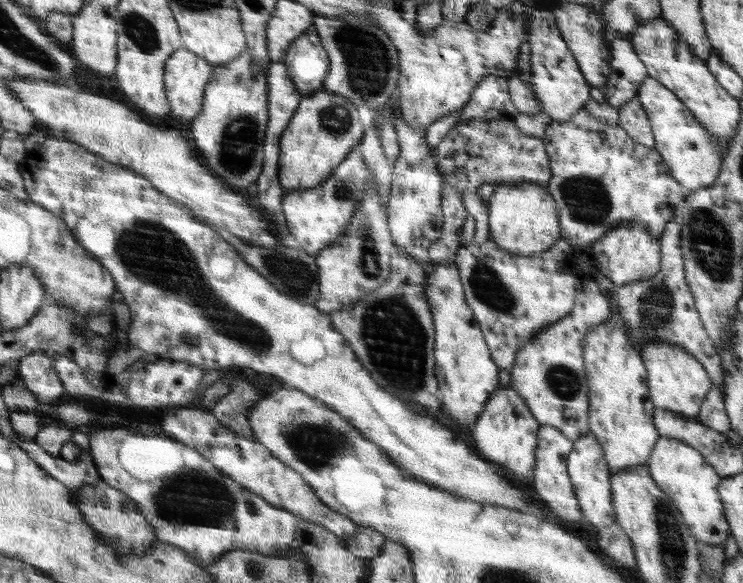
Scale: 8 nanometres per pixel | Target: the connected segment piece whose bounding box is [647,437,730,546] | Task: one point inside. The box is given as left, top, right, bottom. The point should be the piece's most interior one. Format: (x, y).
(682, 472)

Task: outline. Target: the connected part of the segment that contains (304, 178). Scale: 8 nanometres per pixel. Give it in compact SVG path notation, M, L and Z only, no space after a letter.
M324 88L304 95L280 138L279 180L283 194L321 185L353 147L361 144L365 135L366 130L352 100Z

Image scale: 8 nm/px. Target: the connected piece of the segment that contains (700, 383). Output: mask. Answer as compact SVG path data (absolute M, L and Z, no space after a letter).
M662 340L647 342L641 352L647 364L651 403L682 417L697 417L712 386L710 374L704 364L696 360L685 348Z

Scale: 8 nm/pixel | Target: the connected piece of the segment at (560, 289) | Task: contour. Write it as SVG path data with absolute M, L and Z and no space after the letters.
M563 238L547 251L532 256L514 255L506 249L500 249L492 239L486 239L484 243L472 242L458 249L455 263L459 269L459 276L462 277L463 288L466 290L468 306L478 321L492 361L508 373L511 373L515 364L516 352L536 336L537 332L540 333L570 314L572 307L575 306L574 278L572 278L574 254L572 246Z

